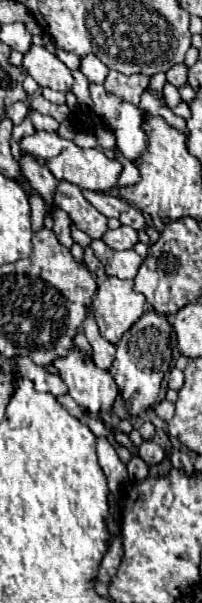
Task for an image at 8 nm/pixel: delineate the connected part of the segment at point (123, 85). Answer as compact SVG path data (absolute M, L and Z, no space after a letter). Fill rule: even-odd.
M110 69L108 77L104 81L104 87L108 93L112 93L132 105L140 103L140 97L148 89L148 85L150 85L150 77L144 73L124 75L124 73L116 73L114 69Z

